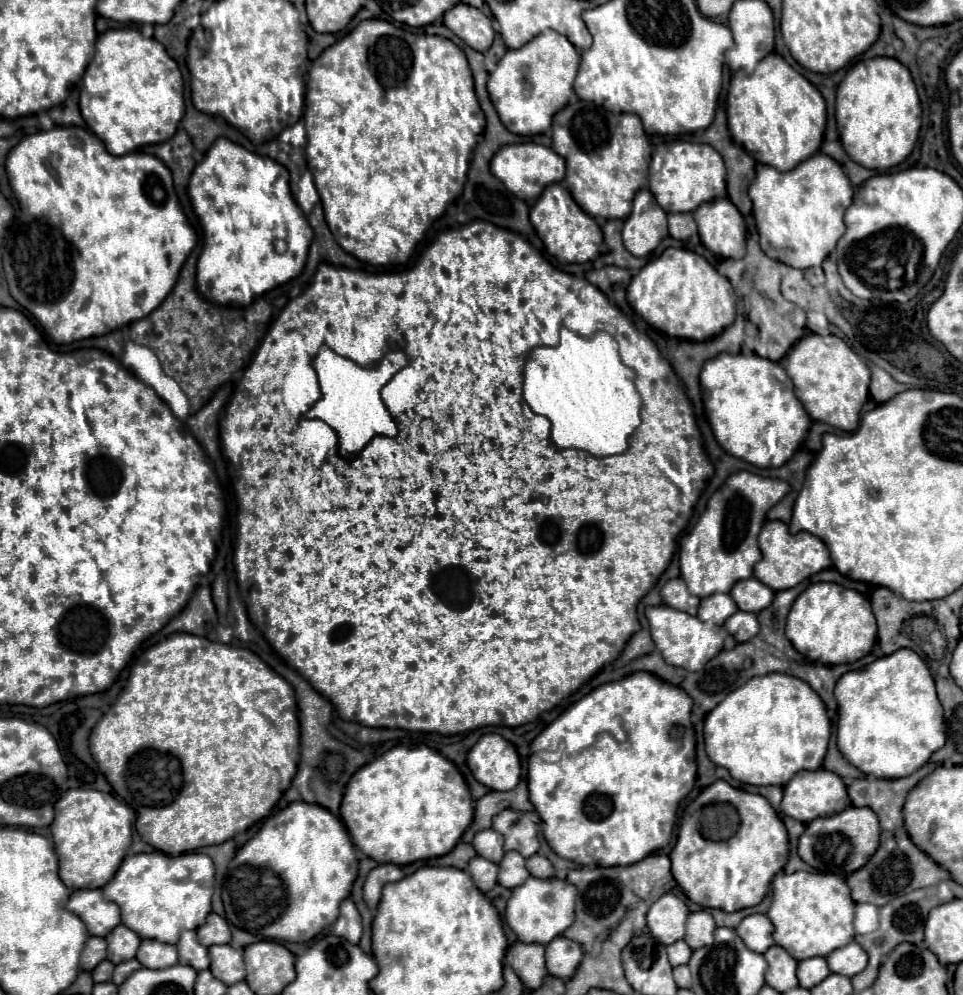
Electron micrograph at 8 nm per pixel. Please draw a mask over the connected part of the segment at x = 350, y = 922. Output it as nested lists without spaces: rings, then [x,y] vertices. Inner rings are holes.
[[[345,899],[341,903],[339,919],[333,923],[331,931],[337,937],[345,937],[347,941],[359,943],[359,939],[361,939],[361,915],[359,915],[359,911],[351,899]]]

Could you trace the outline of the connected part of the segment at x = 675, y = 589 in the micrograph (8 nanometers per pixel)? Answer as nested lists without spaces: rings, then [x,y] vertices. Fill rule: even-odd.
[[[681,577],[665,583],[665,587],[661,589],[661,599],[671,609],[681,609],[689,615],[695,615],[697,607],[699,607],[699,599],[689,593],[689,589],[687,589],[685,581],[681,581]]]

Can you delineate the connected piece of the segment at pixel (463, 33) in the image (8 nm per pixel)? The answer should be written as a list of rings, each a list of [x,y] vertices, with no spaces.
[[[459,3],[455,5],[453,9],[449,9],[443,17],[443,23],[459,37],[463,39],[471,49],[477,49],[477,51],[487,51],[493,43],[493,37],[495,37],[495,31],[493,31],[493,25],[491,25],[491,19],[471,7],[471,5],[465,5],[465,3]]]

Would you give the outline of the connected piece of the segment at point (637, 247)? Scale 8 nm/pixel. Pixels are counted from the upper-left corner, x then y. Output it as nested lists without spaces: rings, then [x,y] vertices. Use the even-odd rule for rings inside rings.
[[[647,189],[639,191],[633,201],[633,211],[625,219],[623,227],[623,243],[627,251],[635,257],[645,257],[655,251],[667,235],[665,211],[657,205],[657,201],[653,201],[653,195]]]

